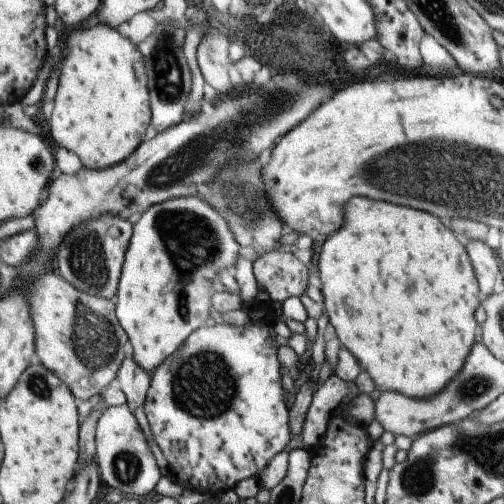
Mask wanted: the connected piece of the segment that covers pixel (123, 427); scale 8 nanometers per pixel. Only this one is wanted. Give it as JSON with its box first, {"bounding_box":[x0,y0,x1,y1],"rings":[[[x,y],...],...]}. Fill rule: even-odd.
{"bounding_box":[96,405,163,499],"rings":[[[115,405],[106,408],[98,422],[96,447],[98,452],[96,462],[105,484],[124,496],[144,499],[151,499],[155,496],[155,490],[163,474],[147,442],[147,436],[141,430],[141,424],[135,418],[129,405]]]}

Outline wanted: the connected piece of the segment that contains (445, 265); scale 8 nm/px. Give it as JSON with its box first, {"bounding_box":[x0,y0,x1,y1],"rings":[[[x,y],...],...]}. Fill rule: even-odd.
{"bounding_box":[317,196,479,399],"rings":[[[355,196],[355,200],[351,200],[351,204],[347,204],[347,220],[343,220],[343,228],[339,228],[339,232],[333,232],[331,236],[327,236],[322,243],[319,256],[317,256],[317,264],[318,276],[321,281],[323,312],[328,316],[328,322],[334,328],[337,342],[348,351],[351,350],[351,354],[359,362],[361,370],[366,370],[371,377],[375,389],[382,390],[382,392],[400,392],[405,396],[418,399],[432,397],[436,395],[436,392],[442,391],[442,388],[446,387],[452,376],[459,372],[468,355],[469,348],[475,342],[473,312],[479,306],[479,288],[477,288],[477,280],[473,276],[471,262],[469,262],[463,246],[455,240],[453,232],[447,230],[439,222],[439,218],[435,218],[427,212],[413,210],[413,208],[403,208],[403,206],[397,206],[397,204],[375,202],[375,200]]]}

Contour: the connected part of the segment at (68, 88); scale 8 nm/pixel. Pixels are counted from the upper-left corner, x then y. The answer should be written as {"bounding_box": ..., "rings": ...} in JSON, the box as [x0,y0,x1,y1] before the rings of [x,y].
{"bounding_box":[49,23,152,168],"rings":[[[107,23],[72,30],[67,38],[70,51],[61,68],[56,94],[56,107],[49,122],[50,136],[56,146],[65,146],[79,154],[87,168],[109,168],[130,158],[143,141],[152,119],[152,102],[149,102],[149,75],[144,54],[136,41],[121,36],[121,32]]]}

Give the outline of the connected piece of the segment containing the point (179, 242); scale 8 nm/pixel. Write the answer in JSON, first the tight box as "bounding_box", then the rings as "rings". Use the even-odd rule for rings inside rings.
{"bounding_box":[114,195,241,374],"rings":[[[198,195],[171,199],[152,206],[141,214],[134,224],[134,235],[114,299],[116,315],[130,336],[136,363],[154,374],[159,366],[187,342],[192,332],[206,326],[205,322],[211,316],[213,308],[219,272],[228,268],[233,273],[233,266],[237,264],[239,256],[241,244],[234,235],[227,216]]]}

